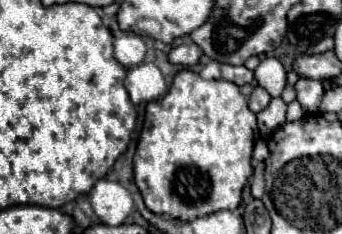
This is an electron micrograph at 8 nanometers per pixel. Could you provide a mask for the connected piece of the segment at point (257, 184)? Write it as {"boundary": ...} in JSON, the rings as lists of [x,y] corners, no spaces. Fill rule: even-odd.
{"boundary":[[[254,160],[254,176],[252,176],[250,188],[252,188],[254,198],[262,196],[262,190],[264,190],[264,162]]]}

